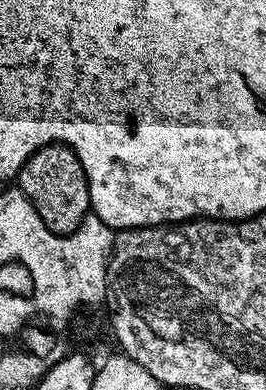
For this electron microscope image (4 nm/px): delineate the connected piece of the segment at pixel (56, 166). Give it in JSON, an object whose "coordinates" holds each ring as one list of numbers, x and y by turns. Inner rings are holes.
{"coordinates":[[56,143,41,147,19,168,17,188,41,215,45,227,54,233,76,233,91,213,91,196,85,167,68,145]]}

